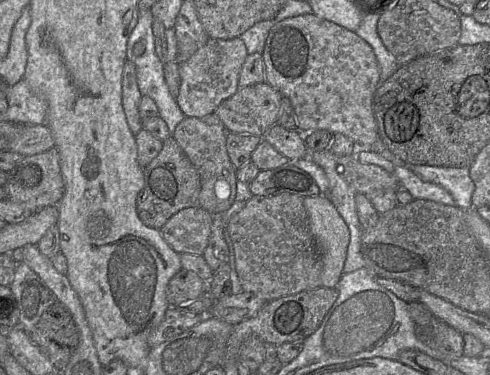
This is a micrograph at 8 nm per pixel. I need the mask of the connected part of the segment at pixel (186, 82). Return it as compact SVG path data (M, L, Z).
M240 38L208 39L194 55L180 63L181 83L175 100L183 114L186 117L203 118L213 114L221 102L235 94L240 87L239 75L247 55L246 46Z

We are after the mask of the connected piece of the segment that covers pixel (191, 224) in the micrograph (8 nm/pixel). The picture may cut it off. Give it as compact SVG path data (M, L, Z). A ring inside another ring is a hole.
M202 207L180 210L163 225L160 233L178 254L203 256L211 234L212 215Z

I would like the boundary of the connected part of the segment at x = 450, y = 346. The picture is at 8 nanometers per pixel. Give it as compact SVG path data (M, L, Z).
M435 316L426 324L415 323L414 333L425 345L443 354L451 357L464 355L462 334Z

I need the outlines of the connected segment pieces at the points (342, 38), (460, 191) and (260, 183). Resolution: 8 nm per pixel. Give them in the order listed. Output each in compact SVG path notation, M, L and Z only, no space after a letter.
M315 14L286 18L270 30L263 52L265 82L288 98L294 110L298 131L341 133L366 150L381 151L385 144L378 132L373 112L374 94L380 85L380 66L372 47L355 31L350 31Z
M409 165L411 171L421 180L434 183L448 191L455 205L467 210L472 208L474 183L467 167L437 167L429 165Z
M291 163L271 170L261 170L249 183L249 190L253 196L292 194L306 198L321 195L315 180Z

